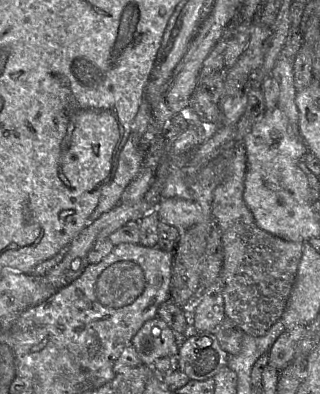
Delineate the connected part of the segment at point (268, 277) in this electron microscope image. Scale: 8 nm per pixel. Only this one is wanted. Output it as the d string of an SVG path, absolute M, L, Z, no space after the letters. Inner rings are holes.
M238 143L233 149L233 156L229 160L224 178L213 191L211 215L221 231L224 249L221 278L225 316L233 320L244 333L264 336L284 312L303 254L304 243L282 239L257 226L253 213L243 199L245 174L246 151L243 144Z

